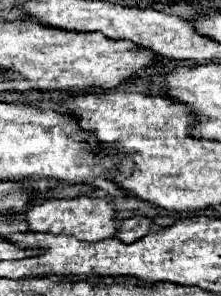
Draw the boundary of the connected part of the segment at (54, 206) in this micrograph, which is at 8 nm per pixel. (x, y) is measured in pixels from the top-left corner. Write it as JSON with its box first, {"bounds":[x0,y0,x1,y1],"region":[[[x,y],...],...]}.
{"bounds":[26,196,116,242],"region":[[[78,196],[72,200],[46,200],[38,206],[34,206],[26,214],[26,222],[32,232],[68,234],[68,236],[76,236],[78,240],[84,240],[84,242],[96,242],[102,238],[112,238],[116,234],[114,206],[106,198]]]}

